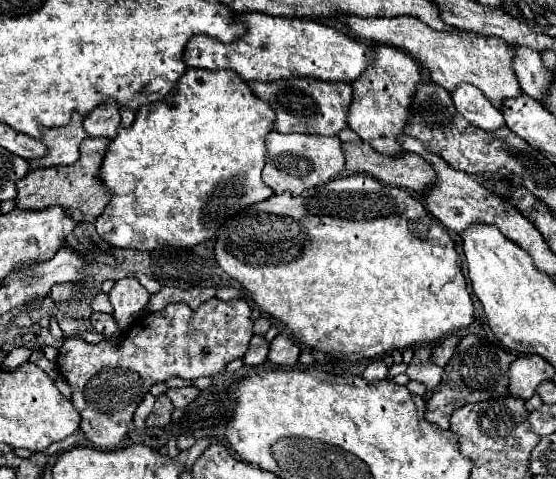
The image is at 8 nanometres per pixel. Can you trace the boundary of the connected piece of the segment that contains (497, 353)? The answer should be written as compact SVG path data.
M465 336L461 338L451 362L443 368L443 378L439 386L433 390L429 402L427 402L427 412L425 420L437 424L441 430L449 428L449 416L453 410L471 404L471 402L481 402L487 396L509 396L507 392L507 370L509 364L515 360L515 354L505 352L503 348L477 338L477 336Z

